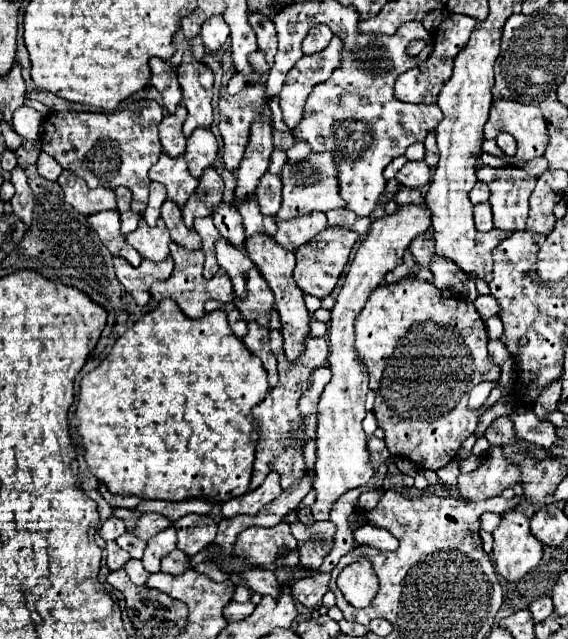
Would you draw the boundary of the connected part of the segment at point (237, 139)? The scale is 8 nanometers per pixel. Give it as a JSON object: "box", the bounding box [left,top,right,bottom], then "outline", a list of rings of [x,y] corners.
{"box":[220,78,272,172],"outline":[[[264,78],[260,84],[248,84],[242,92],[236,96],[222,94],[220,96],[220,134],[224,138],[224,166],[230,172],[236,172],[244,150],[248,146],[250,138],[250,126],[258,114],[272,116],[272,110],[266,102],[266,90],[264,90]]]}

